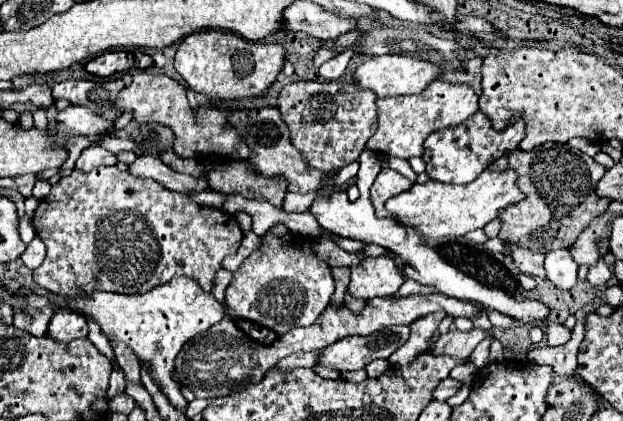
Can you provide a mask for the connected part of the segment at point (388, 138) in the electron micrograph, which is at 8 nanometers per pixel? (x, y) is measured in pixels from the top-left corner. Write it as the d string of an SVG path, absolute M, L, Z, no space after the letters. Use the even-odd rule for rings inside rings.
M433 81L433 85L427 85L425 93L419 95L377 99L379 127L365 147L379 157L399 157L399 159L423 157L425 139L439 129L449 129L465 123L479 111L477 101L479 97L469 85L445 83L445 81Z

